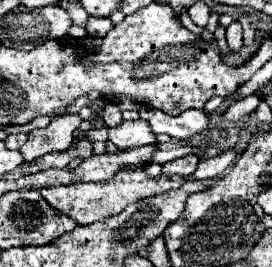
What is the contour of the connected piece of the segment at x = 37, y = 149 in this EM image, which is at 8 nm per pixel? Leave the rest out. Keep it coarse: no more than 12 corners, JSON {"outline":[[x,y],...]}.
{"outline":[[78,114],[52,118],[20,148],[24,162],[68,150]]}

